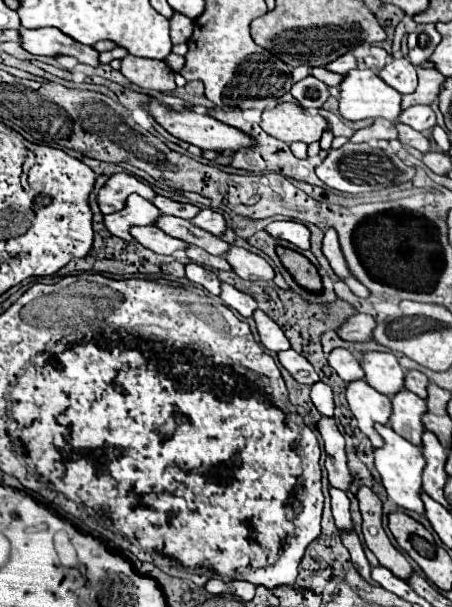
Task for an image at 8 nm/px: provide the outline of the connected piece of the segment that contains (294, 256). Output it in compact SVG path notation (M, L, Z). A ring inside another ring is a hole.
M276 246L276 252L278 252L278 258L284 264L284 268L296 278L296 282L300 286L304 286L306 290L312 290L312 292L320 292L322 290L322 282L320 282L318 270L306 256L302 256L296 250L284 248L284 246Z

